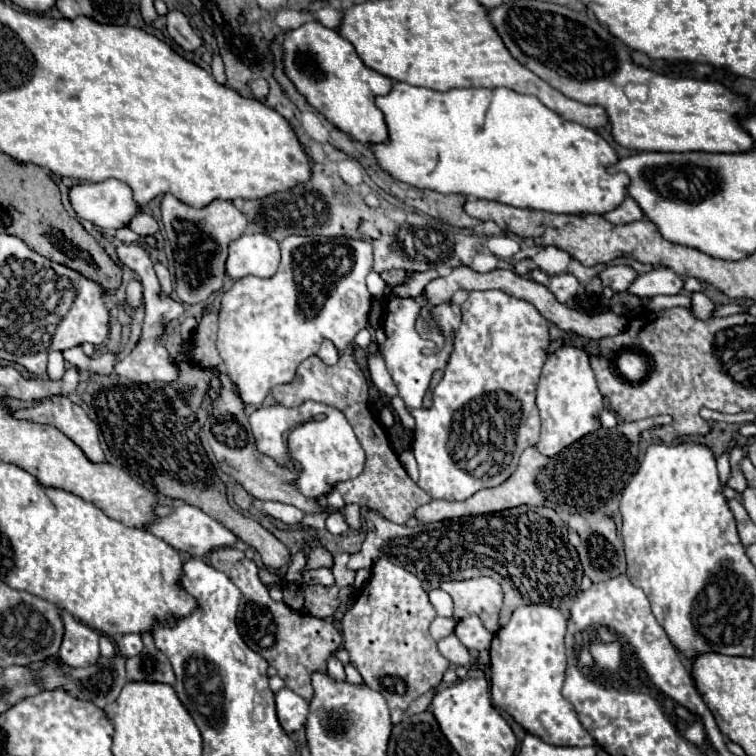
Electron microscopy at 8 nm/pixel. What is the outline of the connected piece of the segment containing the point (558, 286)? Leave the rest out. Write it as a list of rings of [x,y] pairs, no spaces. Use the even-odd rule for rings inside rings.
[[[533,269],[531,279],[535,279],[541,285],[545,285],[555,295],[555,299],[559,303],[567,303],[569,299],[573,299],[575,293],[577,293],[577,287],[579,287],[579,281],[569,273],[549,275],[549,273],[541,271],[541,269]]]

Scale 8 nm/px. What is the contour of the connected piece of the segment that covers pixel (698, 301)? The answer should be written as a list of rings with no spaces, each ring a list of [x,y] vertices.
[[[693,293],[691,295],[691,305],[689,305],[689,311],[693,313],[695,319],[711,319],[713,313],[717,309],[717,303],[711,301],[705,293]]]

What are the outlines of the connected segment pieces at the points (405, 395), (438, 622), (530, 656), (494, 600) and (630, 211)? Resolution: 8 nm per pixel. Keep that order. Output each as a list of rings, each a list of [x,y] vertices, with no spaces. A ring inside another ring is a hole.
[[[421,295],[415,297],[415,299],[413,297],[405,297],[405,299],[403,297],[389,297],[389,303],[387,303],[387,317],[385,317],[385,337],[387,337],[387,341],[383,345],[383,359],[385,359],[387,369],[389,369],[393,381],[399,389],[399,395],[405,401],[407,407],[421,407],[421,401],[423,401],[425,391],[429,389],[429,381],[431,381],[433,371],[443,369],[447,365],[447,359],[453,351],[453,331],[457,331],[457,329],[449,329],[449,337],[445,337],[445,347],[441,351],[435,351],[435,343],[425,341],[415,333],[415,319],[417,319],[419,309],[423,305],[425,305],[425,299],[421,299]]]
[[[435,617],[433,623],[431,623],[431,635],[435,641],[451,635],[455,629],[455,621],[453,619],[447,619],[447,617]]]
[[[549,605],[517,607],[509,623],[499,629],[491,643],[491,699],[509,713],[525,731],[549,745],[587,747],[595,739],[581,727],[573,705],[561,695],[565,681],[565,637],[567,619]]]
[[[467,579],[467,581],[449,581],[439,583],[437,589],[443,589],[451,595],[455,603],[455,621],[467,619],[477,615],[485,629],[495,633],[497,631],[497,617],[503,603],[501,585],[493,579]]]
[[[627,195],[619,207],[615,207],[615,209],[609,211],[609,213],[605,213],[603,217],[605,217],[607,221],[611,221],[611,223],[631,223],[631,221],[641,219],[641,217],[643,217],[643,211],[641,211],[639,205]]]

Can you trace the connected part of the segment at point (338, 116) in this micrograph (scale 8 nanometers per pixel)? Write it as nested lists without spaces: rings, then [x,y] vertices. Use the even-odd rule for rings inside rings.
[[[307,21],[301,27],[287,31],[283,35],[283,71],[313,109],[323,113],[335,127],[349,133],[355,141],[361,141],[365,145],[387,141],[387,125],[383,121],[383,113],[375,107],[373,99],[377,95],[389,93],[393,83],[389,77],[365,67],[359,55],[355,53],[355,47],[347,39],[343,39],[335,29],[323,27],[317,21]]]

